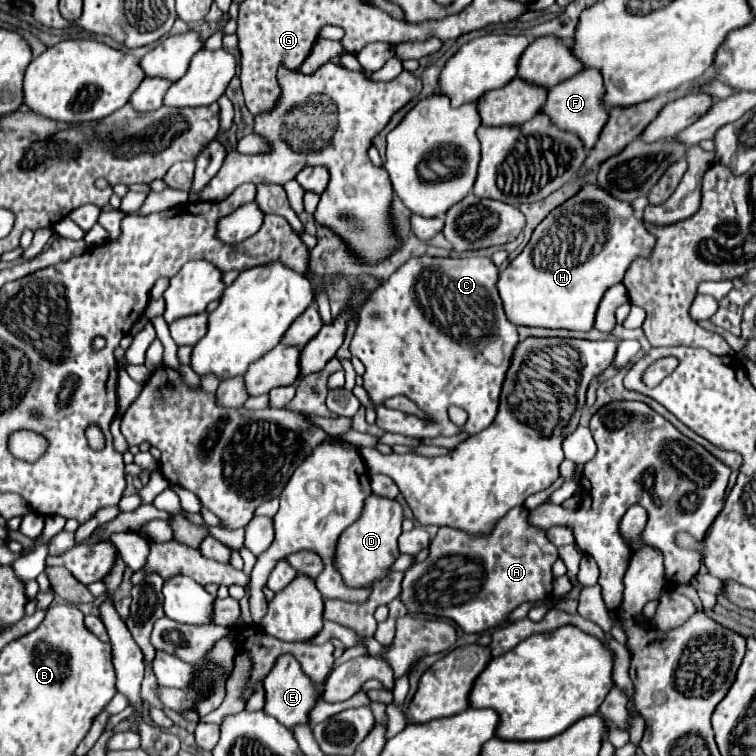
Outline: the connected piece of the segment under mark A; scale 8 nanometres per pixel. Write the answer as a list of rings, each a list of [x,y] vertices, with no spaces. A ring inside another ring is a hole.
[[[518,506],[518,508],[512,508],[500,522],[498,526],[494,528],[494,532],[490,536],[468,536],[464,532],[458,532],[454,528],[440,528],[438,534],[432,538],[430,542],[430,548],[428,548],[428,558],[422,562],[422,564],[416,564],[412,568],[406,570],[406,576],[402,580],[402,594],[400,598],[406,602],[408,606],[408,612],[410,614],[416,614],[416,612],[422,612],[422,614],[428,614],[428,616],[436,616],[436,618],[448,618],[448,620],[454,620],[464,632],[486,632],[490,628],[496,628],[500,624],[506,622],[508,614],[518,608],[520,604],[524,602],[530,602],[530,600],[544,600],[546,596],[552,594],[552,564],[558,560],[558,548],[554,544],[550,544],[550,540],[546,538],[546,530],[542,528],[530,528],[530,510],[524,508],[524,506]]]

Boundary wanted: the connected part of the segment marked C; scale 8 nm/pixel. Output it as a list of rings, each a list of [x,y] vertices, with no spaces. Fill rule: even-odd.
[[[422,256],[422,258],[412,258],[412,260],[408,260],[408,262],[406,262],[404,266],[400,266],[378,290],[374,290],[374,294],[370,296],[370,300],[364,304],[364,308],[362,308],[360,314],[358,314],[358,328],[356,328],[354,340],[352,340],[352,344],[350,344],[350,352],[352,352],[352,356],[356,356],[356,358],[366,366],[366,372],[364,372],[364,376],[362,376],[362,378],[364,378],[364,390],[368,392],[370,402],[374,404],[376,424],[378,424],[382,430],[424,440],[424,438],[436,438],[436,436],[454,436],[454,434],[458,434],[460,430],[464,430],[464,432],[468,432],[468,434],[478,434],[478,432],[482,432],[484,428],[488,428],[488,426],[494,422],[496,412],[498,412],[502,382],[504,382],[504,378],[506,378],[506,368],[510,368],[510,356],[514,354],[514,348],[518,346],[518,340],[520,340],[520,338],[518,338],[518,332],[516,332],[516,326],[514,326],[514,324],[506,318],[506,314],[504,314],[502,300],[500,300],[498,290],[496,290],[496,280],[498,280],[498,268],[492,264],[490,258],[430,258],[430,256]],[[464,312],[474,312],[474,318],[470,320]],[[476,312],[486,312],[486,334],[484,334],[484,330],[478,330],[478,328],[476,328],[476,322],[474,322],[474,320],[476,320]],[[492,342],[500,344],[500,348],[502,348],[500,352],[502,352],[504,360],[502,360],[500,364],[498,364],[498,362],[494,364],[494,362],[486,356],[486,350],[490,348]],[[392,396],[406,396],[406,398],[414,400],[420,410],[428,412],[428,414],[434,418],[434,422],[428,424],[428,422],[422,422],[422,420],[416,418],[416,416],[404,414],[404,412],[400,412],[400,410],[390,410],[390,408],[386,408],[386,406],[384,406],[384,400],[388,400],[388,398],[392,398]],[[450,406],[458,406],[458,408],[464,408],[464,410],[466,410],[468,422],[466,422],[464,428],[458,428],[454,422],[450,422],[450,418],[448,418],[448,408],[450,408]]]

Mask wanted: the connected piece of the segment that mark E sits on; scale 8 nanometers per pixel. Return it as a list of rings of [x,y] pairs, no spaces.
[[[284,654],[284,656],[278,658],[276,666],[272,668],[272,672],[264,680],[264,692],[266,692],[264,712],[268,716],[274,716],[288,730],[292,730],[300,724],[310,724],[310,710],[320,700],[318,690],[312,686],[312,680],[302,672],[300,664],[290,654]]]

